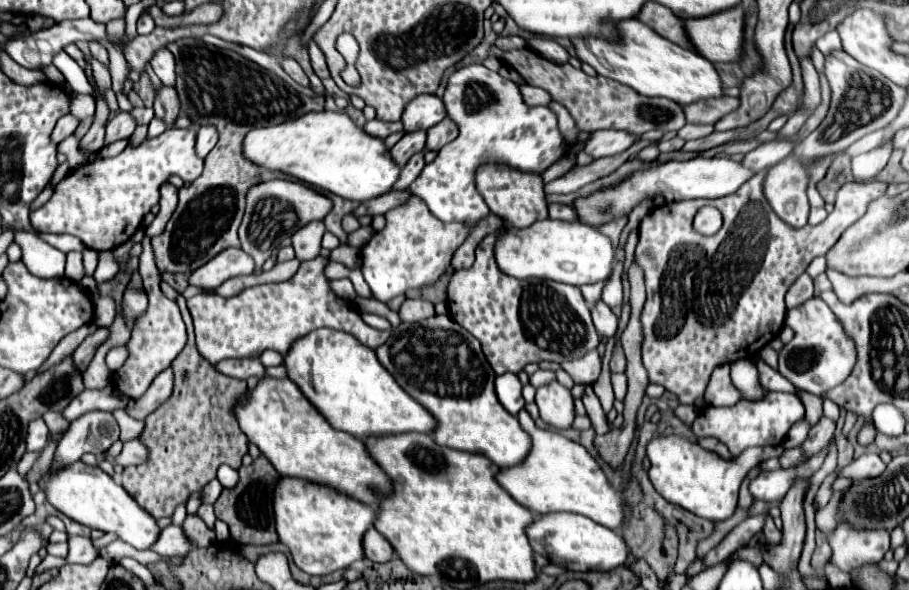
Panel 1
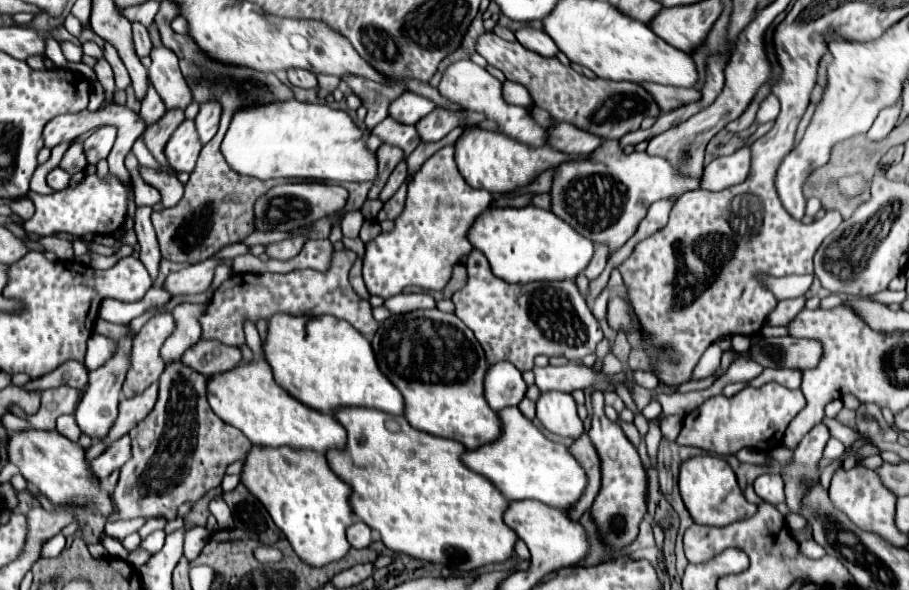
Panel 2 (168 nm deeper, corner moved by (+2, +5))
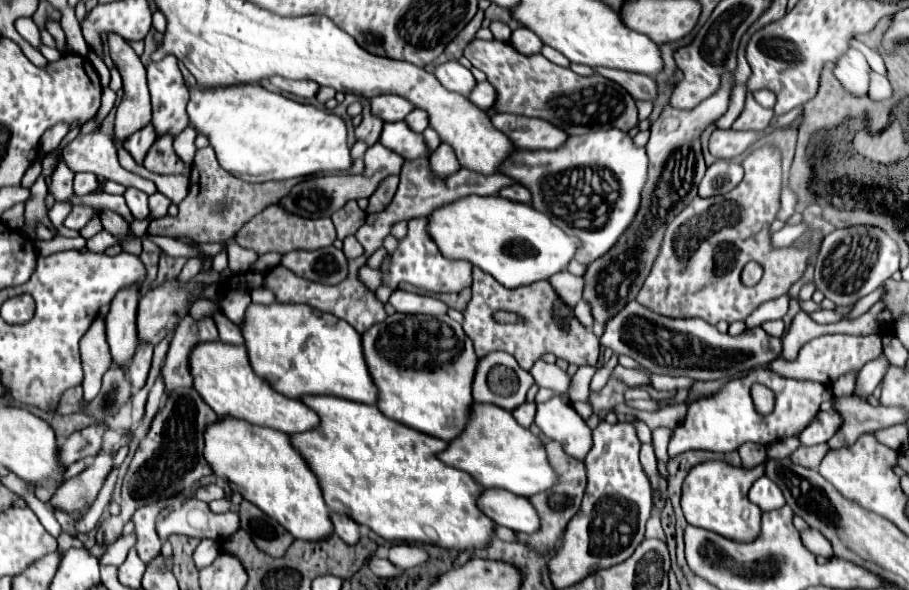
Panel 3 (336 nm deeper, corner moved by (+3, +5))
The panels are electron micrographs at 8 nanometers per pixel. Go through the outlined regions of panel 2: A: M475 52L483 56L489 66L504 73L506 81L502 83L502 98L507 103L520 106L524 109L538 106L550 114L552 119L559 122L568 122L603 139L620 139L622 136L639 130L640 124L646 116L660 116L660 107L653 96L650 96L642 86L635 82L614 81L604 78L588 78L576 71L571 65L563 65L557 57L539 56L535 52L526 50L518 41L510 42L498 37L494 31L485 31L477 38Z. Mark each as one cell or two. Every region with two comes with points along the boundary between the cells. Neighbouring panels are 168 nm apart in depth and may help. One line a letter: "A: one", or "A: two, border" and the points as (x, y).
A: two, border (506, 81), (511, 80), (523, 85), (527, 89), (533, 105)

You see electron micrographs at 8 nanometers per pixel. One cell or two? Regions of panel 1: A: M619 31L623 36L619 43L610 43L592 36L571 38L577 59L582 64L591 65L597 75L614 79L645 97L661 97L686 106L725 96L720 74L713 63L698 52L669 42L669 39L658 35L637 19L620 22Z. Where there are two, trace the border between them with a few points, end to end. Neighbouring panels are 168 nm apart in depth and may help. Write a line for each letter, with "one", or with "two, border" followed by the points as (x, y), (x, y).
A: one

